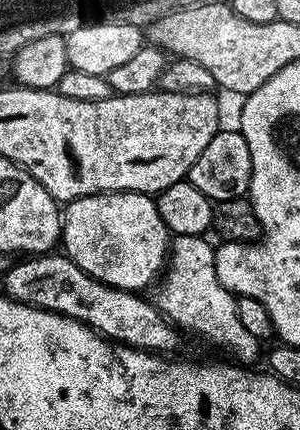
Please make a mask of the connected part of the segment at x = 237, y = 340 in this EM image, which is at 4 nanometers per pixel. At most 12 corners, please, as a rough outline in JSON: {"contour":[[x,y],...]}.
{"contour":[[206,237],[172,239],[155,303],[182,331],[263,356]]}

